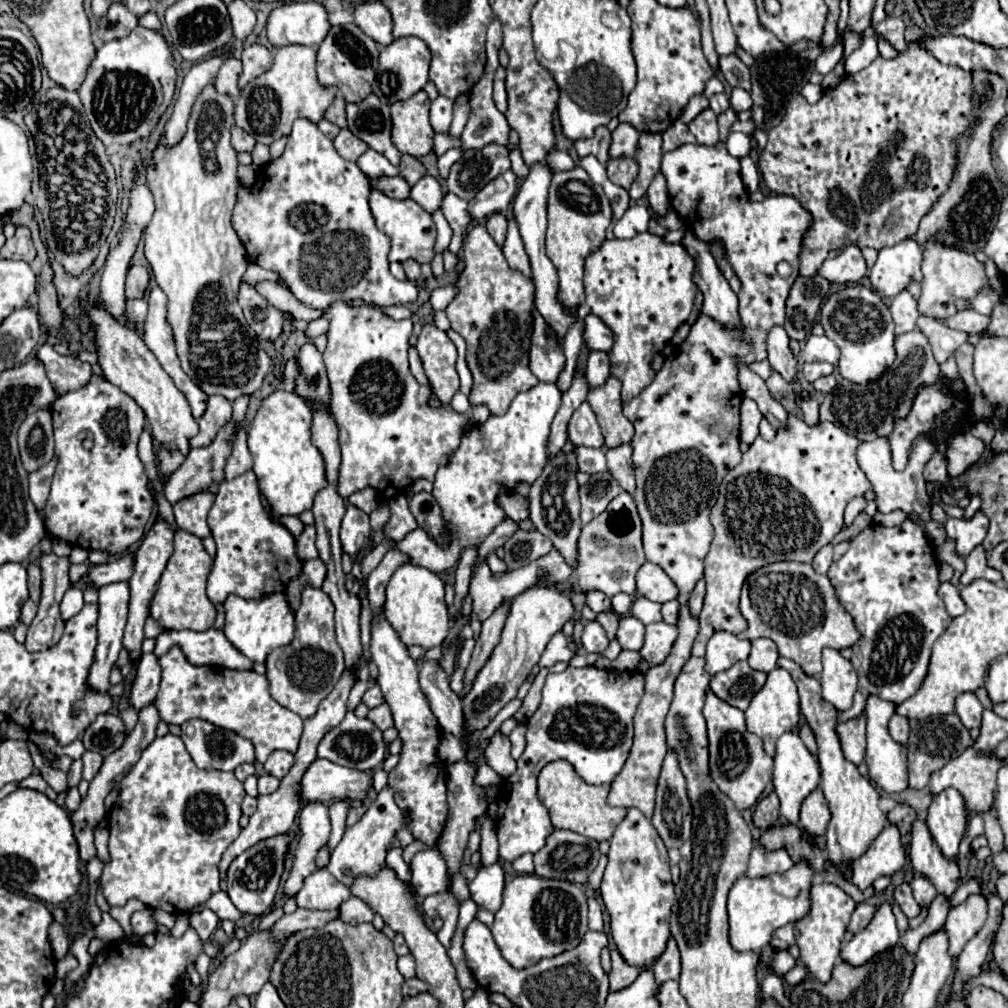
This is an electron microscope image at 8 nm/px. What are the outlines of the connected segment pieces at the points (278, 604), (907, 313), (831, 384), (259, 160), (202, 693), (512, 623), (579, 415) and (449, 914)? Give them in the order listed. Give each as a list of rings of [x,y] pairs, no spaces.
[[[271,592],[263,598],[241,598],[227,596],[225,600],[225,636],[227,640],[241,650],[249,660],[265,662],[265,656],[279,646],[287,646],[293,640],[295,630],[295,612],[287,600],[287,592]]]
[[[903,290],[901,294],[897,294],[889,306],[891,314],[893,314],[893,322],[895,322],[895,334],[905,334],[909,330],[915,328],[917,322],[917,312],[915,312],[915,300],[913,296]]]
[[[829,374],[829,376],[823,376],[823,378],[815,380],[815,382],[813,382],[813,386],[815,386],[815,390],[817,390],[817,392],[827,394],[827,392],[833,392],[833,388],[837,386],[837,378],[835,378],[833,374]]]
[[[257,144],[255,148],[253,148],[253,152],[251,152],[251,158],[253,158],[253,164],[255,166],[263,166],[263,164],[267,164],[271,158],[269,158],[269,148],[265,146],[265,144]]]
[[[171,646],[169,652],[159,658],[159,666],[161,666],[163,676],[161,676],[159,692],[157,692],[157,698],[153,704],[155,704],[155,708],[159,708],[159,716],[165,724],[183,724],[185,720],[201,718],[201,720],[207,720],[207,722],[219,726],[219,728],[233,730],[239,736],[253,742],[255,758],[261,764],[275,750],[295,752],[295,748],[299,746],[299,738],[303,732],[303,720],[295,712],[283,708],[281,704],[277,704],[271,698],[269,682],[263,674],[257,674],[255,670],[241,672],[241,670],[229,670],[229,668],[219,668],[219,666],[193,666],[179,646]]]
[[[537,584],[515,596],[509,604],[509,614],[501,632],[499,644],[493,648],[487,664],[477,674],[473,688],[463,698],[463,712],[467,730],[481,730],[485,728],[497,712],[517,696],[521,682],[539,662],[545,646],[549,640],[561,632],[563,624],[571,620],[575,608],[567,592],[551,588],[551,584]]]
[[[583,402],[569,420],[569,440],[575,446],[593,446],[593,448],[603,446],[599,422],[587,402]]]
[[[451,892],[447,894],[433,894],[433,896],[427,896],[423,902],[421,902],[421,908],[427,916],[435,918],[435,916],[441,916],[443,918],[443,928],[439,930],[437,938],[443,946],[449,948],[449,942],[451,942],[451,936],[453,936],[453,930],[455,930],[455,924],[457,924],[457,914],[459,914],[459,904],[457,900],[453,898]]]

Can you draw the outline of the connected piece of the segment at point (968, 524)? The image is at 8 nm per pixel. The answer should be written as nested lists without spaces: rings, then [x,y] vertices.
[[[977,510],[971,518],[947,518],[947,538],[955,542],[957,554],[969,554],[977,544],[985,540],[989,528],[987,516]]]

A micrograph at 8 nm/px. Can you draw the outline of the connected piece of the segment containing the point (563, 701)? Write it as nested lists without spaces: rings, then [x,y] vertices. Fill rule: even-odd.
[[[569,666],[561,674],[547,674],[547,680],[543,686],[543,700],[537,712],[531,716],[531,722],[527,722],[525,752],[517,760],[517,770],[505,782],[507,796],[498,802],[497,836],[499,836],[499,856],[503,860],[513,862],[517,856],[525,852],[531,852],[531,854],[537,852],[545,844],[547,834],[554,830],[549,820],[549,812],[545,810],[545,806],[541,806],[537,798],[537,776],[545,764],[565,758],[575,766],[577,774],[587,784],[605,784],[605,782],[611,784],[615,780],[633,744],[633,716],[643,696],[643,684],[645,680],[641,672],[599,670],[595,666],[587,666],[587,668]]]

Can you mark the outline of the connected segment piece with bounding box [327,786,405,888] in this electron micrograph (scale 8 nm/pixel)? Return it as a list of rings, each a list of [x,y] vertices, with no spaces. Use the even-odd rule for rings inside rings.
[[[387,786],[383,792],[377,794],[375,802],[369,806],[369,810],[359,818],[357,824],[345,830],[341,842],[331,854],[331,862],[327,864],[327,870],[341,882],[351,888],[355,882],[355,876],[375,876],[379,868],[385,864],[385,852],[399,828],[405,826],[405,812],[397,808],[393,800],[393,790]]]

